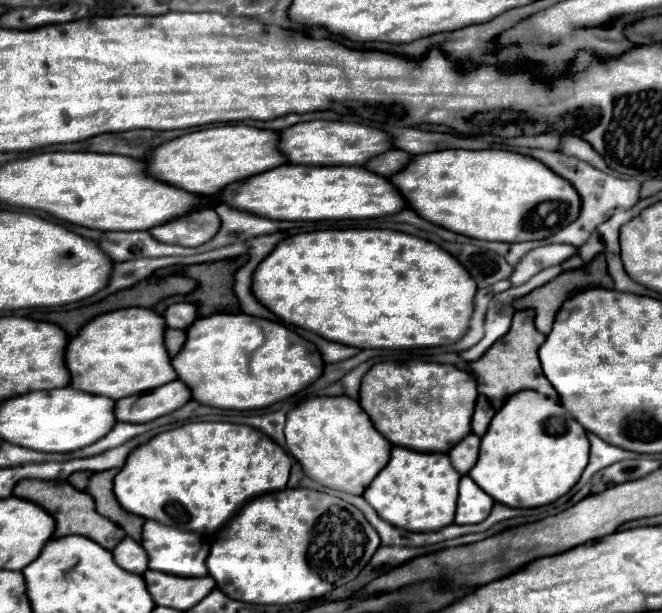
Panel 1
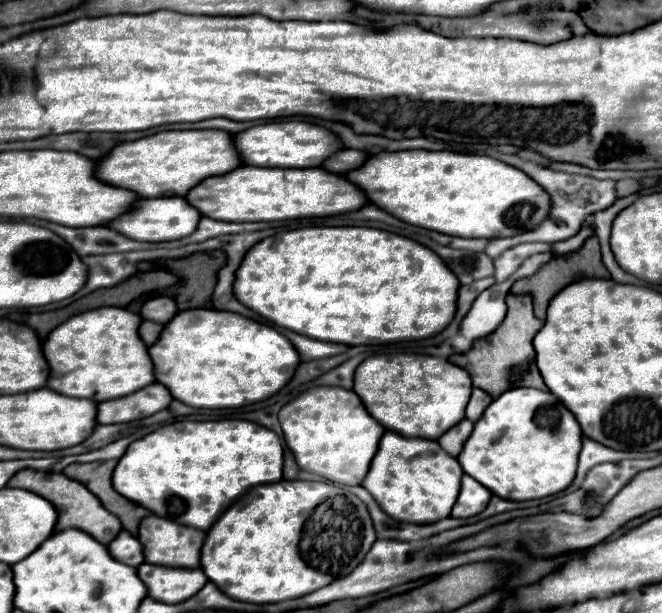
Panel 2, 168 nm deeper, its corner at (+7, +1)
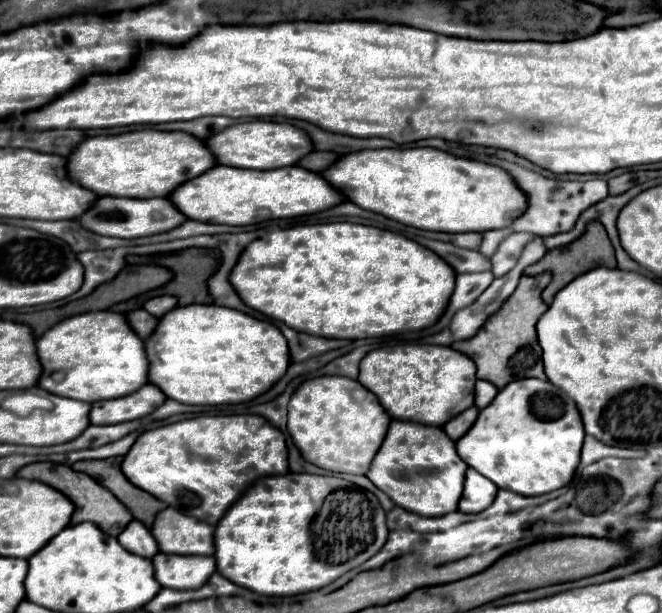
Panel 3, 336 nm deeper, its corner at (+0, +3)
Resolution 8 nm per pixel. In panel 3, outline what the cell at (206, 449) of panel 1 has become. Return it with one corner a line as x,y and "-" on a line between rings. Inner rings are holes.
198,416
142,432
130,452
124,456
122,472
134,486
146,490
158,500
176,506
184,514
200,518
210,526
216,526
216,522
238,500
238,496
242,496
244,490
250,488
258,478
288,472
288,450
284,434
262,416

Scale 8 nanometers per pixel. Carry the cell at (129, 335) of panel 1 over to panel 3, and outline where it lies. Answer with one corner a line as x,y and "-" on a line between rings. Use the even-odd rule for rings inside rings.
86,312
60,320
36,340
36,354
42,364
38,386
56,396
92,404
132,394
148,382
144,342
134,334
126,318
116,312

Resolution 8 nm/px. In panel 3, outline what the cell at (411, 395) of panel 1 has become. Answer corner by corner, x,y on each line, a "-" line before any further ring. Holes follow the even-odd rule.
400,344
368,352
360,362
358,382
378,396
392,418
444,426
460,412
474,406
476,366
466,354
450,346
-
396,376
400,376
400,380
396,380

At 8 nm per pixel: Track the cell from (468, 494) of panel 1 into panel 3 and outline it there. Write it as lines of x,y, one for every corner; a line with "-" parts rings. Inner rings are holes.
468,468
464,492
458,502
458,510
460,512
482,512
484,508
488,508
494,502
496,492
498,492
498,488
494,482
490,482
476,470

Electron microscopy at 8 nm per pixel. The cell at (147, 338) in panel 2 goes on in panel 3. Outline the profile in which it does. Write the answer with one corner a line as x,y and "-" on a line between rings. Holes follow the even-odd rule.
130,310
128,314
126,314
126,320
128,320
128,324
132,326
132,330
144,340
144,338
148,338
152,332
154,332
154,328
156,328
156,324
158,324
158,320
156,318
152,318
146,310

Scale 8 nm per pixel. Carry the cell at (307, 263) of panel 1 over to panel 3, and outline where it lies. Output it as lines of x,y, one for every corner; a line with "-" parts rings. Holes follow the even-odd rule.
336,222
272,230
256,238
232,268
232,286
248,308
324,338
364,338
432,326
446,308
456,274
428,248
388,230

